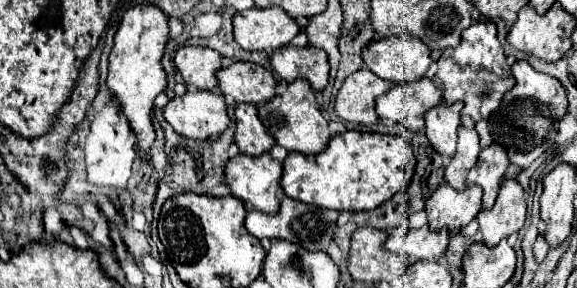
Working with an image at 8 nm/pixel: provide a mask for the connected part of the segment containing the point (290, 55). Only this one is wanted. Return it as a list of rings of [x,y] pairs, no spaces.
[[[286,45],[272,53],[270,57],[272,69],[284,79],[294,81],[298,77],[308,79],[312,89],[324,89],[328,83],[328,55],[318,47],[294,47]]]

